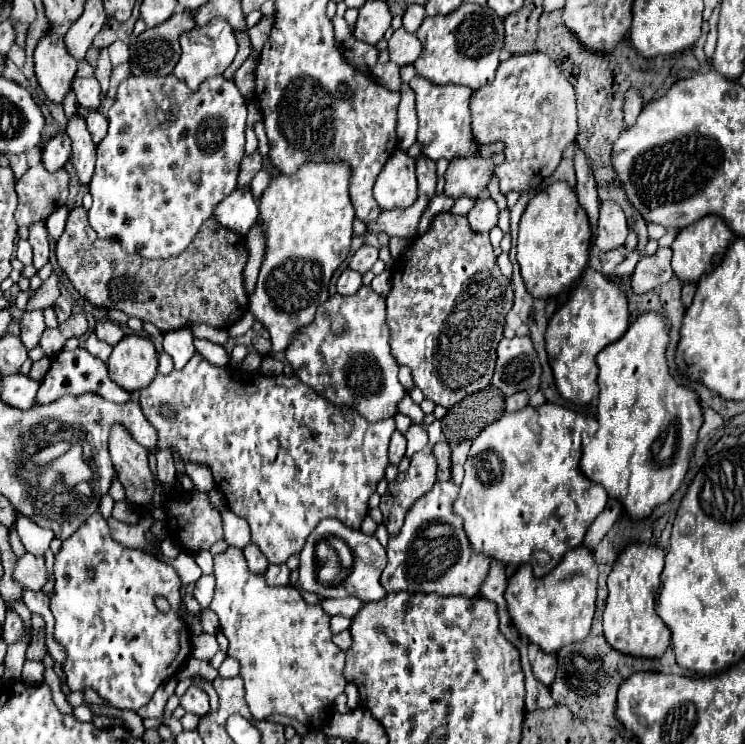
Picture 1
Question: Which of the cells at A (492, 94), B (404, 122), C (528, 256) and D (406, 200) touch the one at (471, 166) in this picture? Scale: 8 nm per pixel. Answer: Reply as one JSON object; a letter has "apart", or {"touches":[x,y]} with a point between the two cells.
{"A":{"touches":[498,164]},"B":"apart","C":"apart","D":"apart"}

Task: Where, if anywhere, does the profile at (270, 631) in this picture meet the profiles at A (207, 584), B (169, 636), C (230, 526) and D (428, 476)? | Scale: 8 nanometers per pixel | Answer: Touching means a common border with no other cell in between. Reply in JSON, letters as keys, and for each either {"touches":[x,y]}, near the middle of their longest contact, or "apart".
{"A":{"touches":[213,590]},"B":"apart","C":{"touches":[235,546]},"D":"apart"}

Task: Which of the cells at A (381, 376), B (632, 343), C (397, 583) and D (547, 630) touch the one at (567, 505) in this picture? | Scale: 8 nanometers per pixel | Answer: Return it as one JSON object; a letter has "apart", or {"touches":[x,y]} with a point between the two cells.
{"A":"apart","B":{"touches":[581,457]},"C":{"touches":[464,530]},"D":{"touches":[550,570]}}

